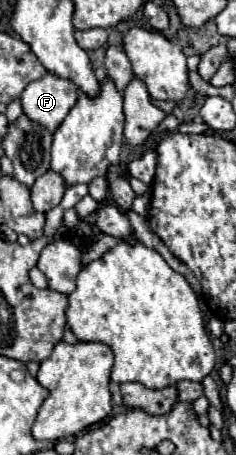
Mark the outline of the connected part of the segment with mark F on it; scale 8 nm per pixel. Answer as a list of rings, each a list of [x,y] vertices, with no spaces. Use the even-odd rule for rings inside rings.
[[[46,73],[42,79],[36,79],[22,91],[20,101],[30,121],[56,131],[56,127],[76,103],[78,91],[80,89],[70,79]]]

